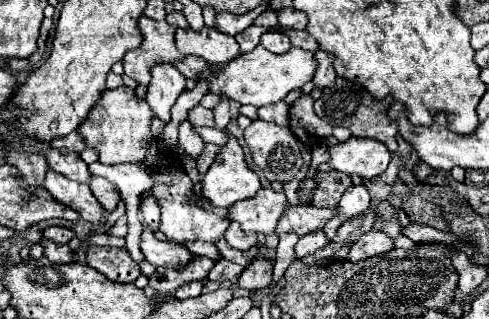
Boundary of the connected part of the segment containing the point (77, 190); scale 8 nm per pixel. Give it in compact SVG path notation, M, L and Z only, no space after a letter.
M48 170L48 176L44 180L44 188L62 204L76 210L84 220L102 226L108 222L108 214L104 208L100 208L100 202L92 196L88 184L72 182L54 170Z

